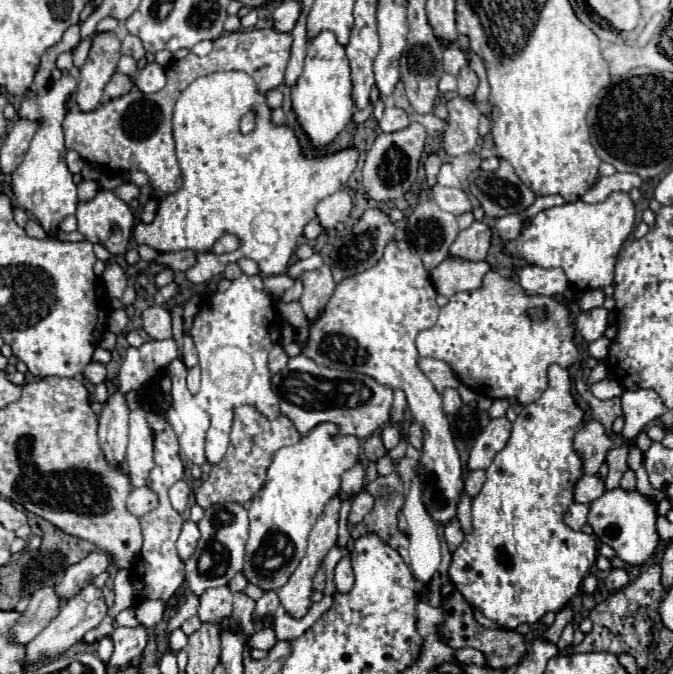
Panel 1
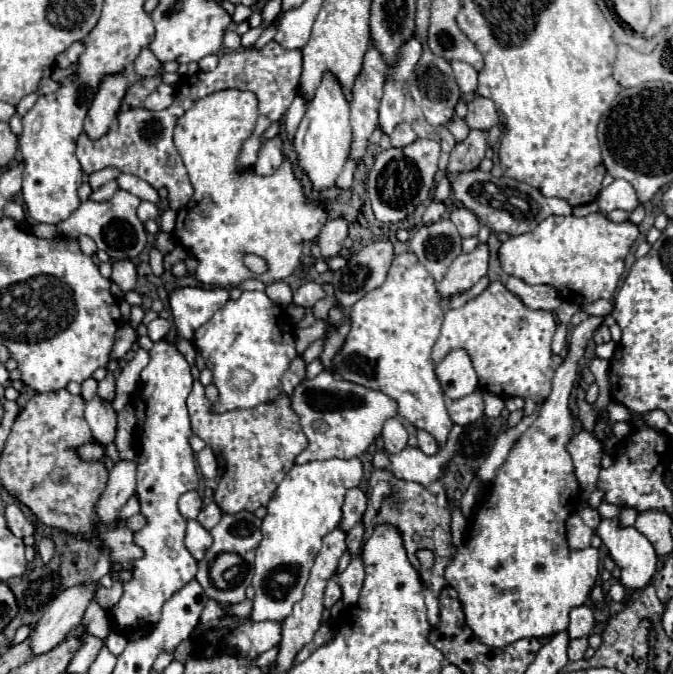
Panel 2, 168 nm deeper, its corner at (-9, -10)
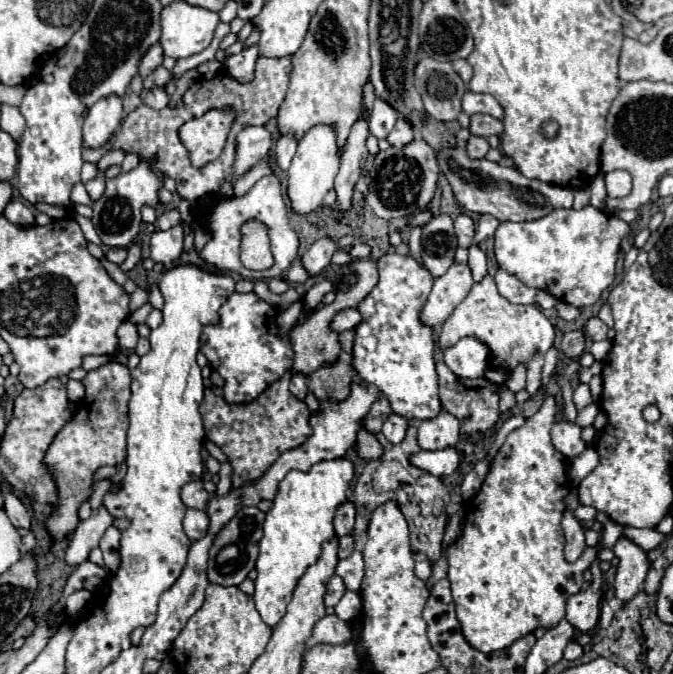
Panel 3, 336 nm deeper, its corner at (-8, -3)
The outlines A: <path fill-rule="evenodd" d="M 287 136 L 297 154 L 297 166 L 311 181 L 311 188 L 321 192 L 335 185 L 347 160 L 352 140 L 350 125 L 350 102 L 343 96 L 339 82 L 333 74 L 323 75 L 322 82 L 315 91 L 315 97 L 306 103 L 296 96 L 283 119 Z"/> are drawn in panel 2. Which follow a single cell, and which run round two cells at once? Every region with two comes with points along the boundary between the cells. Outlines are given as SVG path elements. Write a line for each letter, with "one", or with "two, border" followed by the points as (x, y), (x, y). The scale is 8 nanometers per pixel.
A: two, border (306, 103), (304, 113), (295, 130), (293, 142)

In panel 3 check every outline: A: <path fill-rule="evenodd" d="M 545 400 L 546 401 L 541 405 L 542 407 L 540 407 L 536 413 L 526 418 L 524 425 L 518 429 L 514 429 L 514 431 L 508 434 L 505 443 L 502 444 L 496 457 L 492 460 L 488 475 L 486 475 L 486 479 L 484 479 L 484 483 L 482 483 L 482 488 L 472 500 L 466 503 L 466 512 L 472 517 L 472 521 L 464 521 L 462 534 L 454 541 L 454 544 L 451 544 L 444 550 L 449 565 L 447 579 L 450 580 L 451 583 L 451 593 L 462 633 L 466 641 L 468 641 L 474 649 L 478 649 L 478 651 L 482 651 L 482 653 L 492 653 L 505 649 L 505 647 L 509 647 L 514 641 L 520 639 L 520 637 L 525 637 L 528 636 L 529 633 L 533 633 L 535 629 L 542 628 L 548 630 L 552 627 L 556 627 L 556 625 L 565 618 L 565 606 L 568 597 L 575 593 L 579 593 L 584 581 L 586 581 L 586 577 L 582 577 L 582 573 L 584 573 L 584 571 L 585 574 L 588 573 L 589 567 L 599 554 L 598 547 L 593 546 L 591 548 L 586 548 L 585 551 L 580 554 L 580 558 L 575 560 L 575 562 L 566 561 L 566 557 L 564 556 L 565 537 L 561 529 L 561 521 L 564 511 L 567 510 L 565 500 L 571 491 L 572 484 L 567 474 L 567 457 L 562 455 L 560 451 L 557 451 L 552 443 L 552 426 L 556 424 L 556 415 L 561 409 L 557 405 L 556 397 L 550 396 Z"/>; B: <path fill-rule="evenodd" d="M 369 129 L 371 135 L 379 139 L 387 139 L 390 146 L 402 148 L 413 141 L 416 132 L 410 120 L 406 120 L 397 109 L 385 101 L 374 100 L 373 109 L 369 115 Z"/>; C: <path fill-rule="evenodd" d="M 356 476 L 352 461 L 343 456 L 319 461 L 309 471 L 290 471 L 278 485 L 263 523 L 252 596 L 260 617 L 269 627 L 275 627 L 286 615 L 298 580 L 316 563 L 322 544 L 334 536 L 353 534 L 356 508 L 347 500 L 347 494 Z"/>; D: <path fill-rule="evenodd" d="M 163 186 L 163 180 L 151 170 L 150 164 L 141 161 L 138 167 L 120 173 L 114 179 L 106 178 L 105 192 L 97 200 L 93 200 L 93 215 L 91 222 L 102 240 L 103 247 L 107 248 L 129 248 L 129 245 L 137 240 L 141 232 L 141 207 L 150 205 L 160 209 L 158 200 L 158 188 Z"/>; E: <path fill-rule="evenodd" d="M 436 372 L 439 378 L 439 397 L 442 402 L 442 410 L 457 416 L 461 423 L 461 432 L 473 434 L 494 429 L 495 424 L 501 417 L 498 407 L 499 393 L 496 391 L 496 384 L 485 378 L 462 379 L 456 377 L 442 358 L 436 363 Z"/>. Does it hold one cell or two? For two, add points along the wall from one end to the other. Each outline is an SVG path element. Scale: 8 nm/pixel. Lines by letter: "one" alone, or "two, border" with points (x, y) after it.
A: one
B: two, border (401, 115), (393, 127), (385, 138)
C: two, border (347, 500), (336, 508), (332, 519), (333, 531), (336, 535)
D: one
E: one

